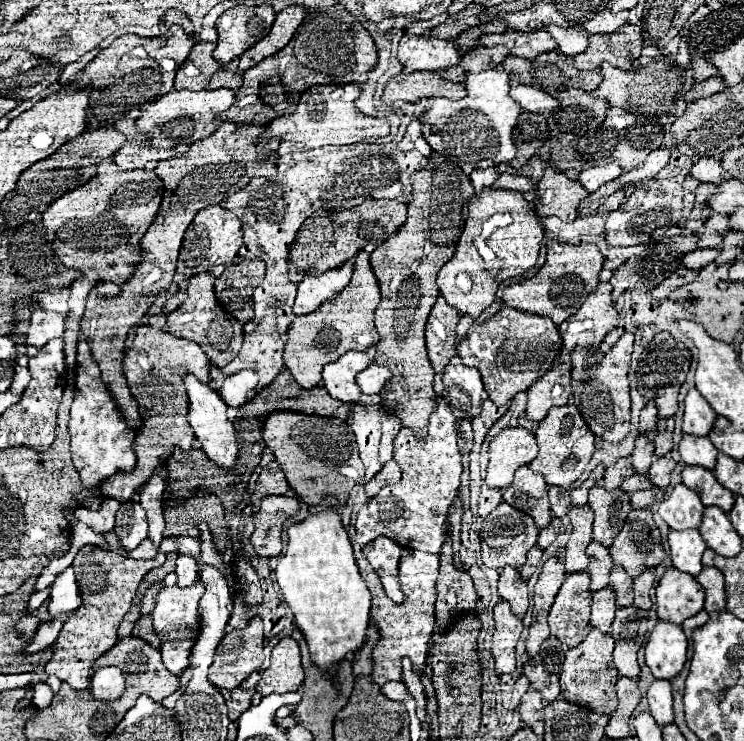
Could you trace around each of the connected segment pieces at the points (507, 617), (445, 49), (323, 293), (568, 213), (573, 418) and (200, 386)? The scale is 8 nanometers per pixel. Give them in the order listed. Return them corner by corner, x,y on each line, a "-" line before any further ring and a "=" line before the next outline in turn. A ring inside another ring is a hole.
499,601
493,609
495,631
491,639
491,655
495,659
495,673
513,673
515,671
515,643
521,635
523,623
511,613
507,601
=
403,35
399,41
399,63
411,71
439,71
457,65
461,53
453,41
429,35
=
347,261
341,267
329,269
321,275
303,277
303,281
297,285
297,299
293,305
293,313
305,315
315,311
317,305
335,297
349,283
351,273
353,273
353,261
=
545,169
545,175
537,183
537,199
535,199
535,213
539,217
557,215
563,221
571,221
577,217
577,205
589,193
581,187
579,181
571,181
567,175
=
565,405
565,407
553,407
549,409
547,417
539,423
535,431
535,439
539,443
539,455
529,463
529,467
537,473
541,473
547,481
547,485
557,485
557,487
569,487
583,469
587,467
591,455
593,455
593,443
595,435
589,431
585,425
583,417
579,415
575,405
=
187,373
183,377
185,381
185,389
187,389
187,399
189,399
189,411
187,411
187,421
195,431
197,441
201,443
201,449
209,455
209,459
213,459
217,465
229,469
235,465
235,457
239,451
237,439
235,439
235,431
233,431
233,423
227,419
227,405
225,401
221,401
219,393
213,391
207,383
201,383
199,379
195,379
191,373

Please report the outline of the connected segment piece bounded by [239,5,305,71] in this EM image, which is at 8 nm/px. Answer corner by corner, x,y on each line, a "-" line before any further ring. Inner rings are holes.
289,5
283,11
279,11
269,35
263,37
259,43
255,43
249,51
245,51
239,57
239,69
247,71
249,67
257,65
265,57
275,55
277,51
281,51
289,43
289,39
293,37
295,29
299,27
303,17
305,17
305,9
299,7
299,5

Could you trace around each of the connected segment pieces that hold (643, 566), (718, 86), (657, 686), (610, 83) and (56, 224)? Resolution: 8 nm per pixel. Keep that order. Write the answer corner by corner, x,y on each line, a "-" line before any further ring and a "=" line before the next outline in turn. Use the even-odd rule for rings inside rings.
633,509
629,513
623,529
609,547
609,553
613,563
621,565
633,579
663,563
667,555
649,509
=
713,75
713,77
709,77
709,79
705,79
705,81
697,81
697,83
693,85
693,89
691,89
683,99
685,99
687,103
693,103
695,99
709,97
709,95
721,91
723,87
725,87
725,85
723,85
723,79
721,79
719,75
=
653,681
649,691
647,691
647,701
649,701
649,711
655,717
657,725
669,725
673,723
673,697
671,697
671,685
669,681
=
601,71
601,75
605,75
601,81
601,85
593,91
595,97
603,97
609,101
611,107
625,107
629,105
629,81
633,81
633,71
=
105,159
97,165
97,175
91,177
91,181
71,189
47,207
41,223
45,225
57,257
61,263
81,273
71,285
71,313
75,313
75,307
85,305
85,291
89,291
99,279
115,281
119,285
131,277
133,265
139,261
137,241
153,223
161,195
161,179
153,171
119,171
111,159
-
109,267
115,269
113,277
107,277

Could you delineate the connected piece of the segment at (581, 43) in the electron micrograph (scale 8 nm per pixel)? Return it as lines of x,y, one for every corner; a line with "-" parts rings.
549,25
547,27
549,35
557,41
557,51
563,55
579,55
587,49
587,37
589,33
581,27
557,27

